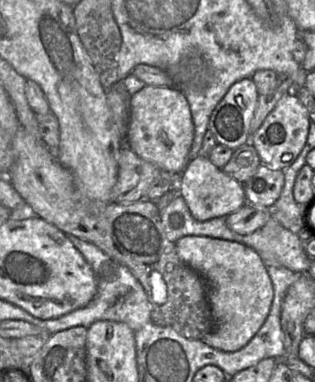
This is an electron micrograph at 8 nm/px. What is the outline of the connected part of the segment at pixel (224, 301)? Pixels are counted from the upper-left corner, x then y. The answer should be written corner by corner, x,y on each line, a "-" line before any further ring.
184,236
175,242
180,259
200,273
208,285
214,328
202,340
224,352
245,346
265,322
273,300
273,285
258,253
239,242
206,236

